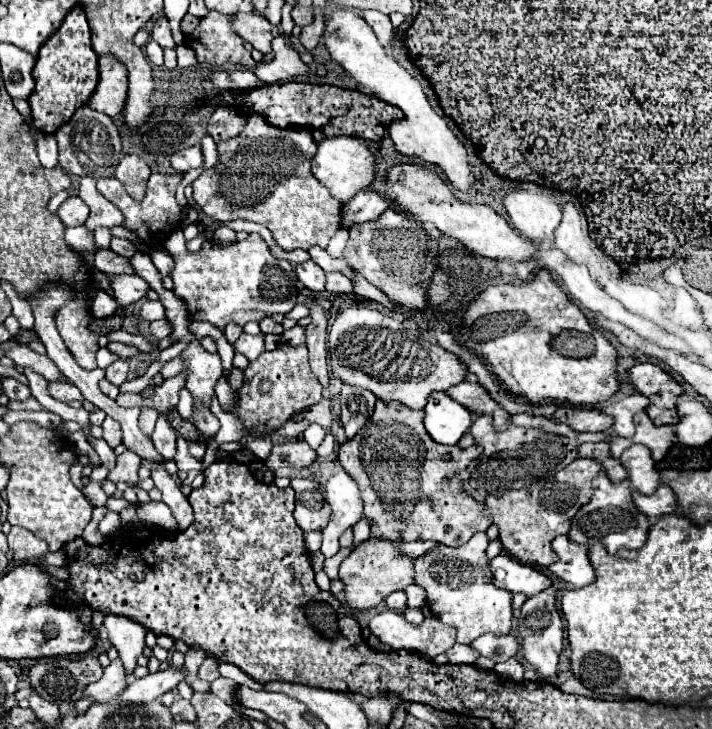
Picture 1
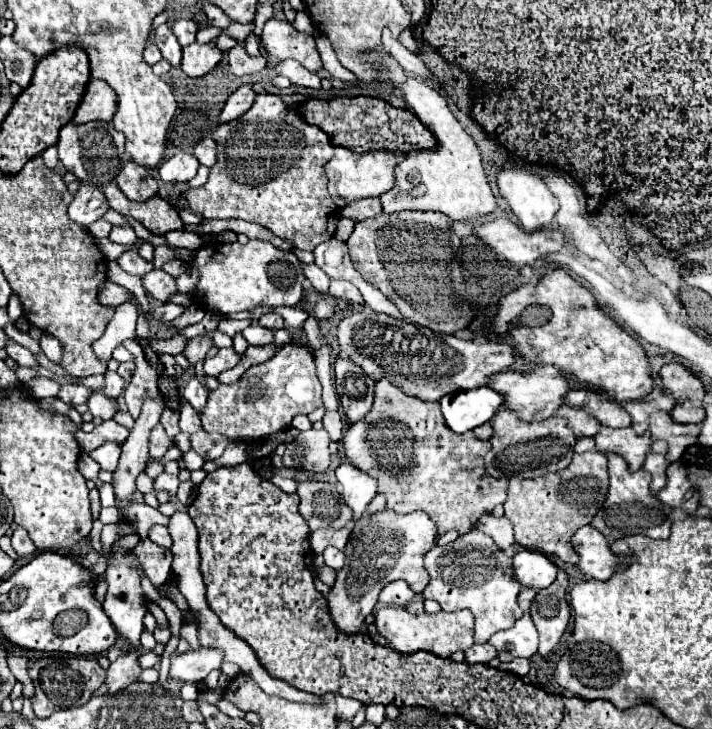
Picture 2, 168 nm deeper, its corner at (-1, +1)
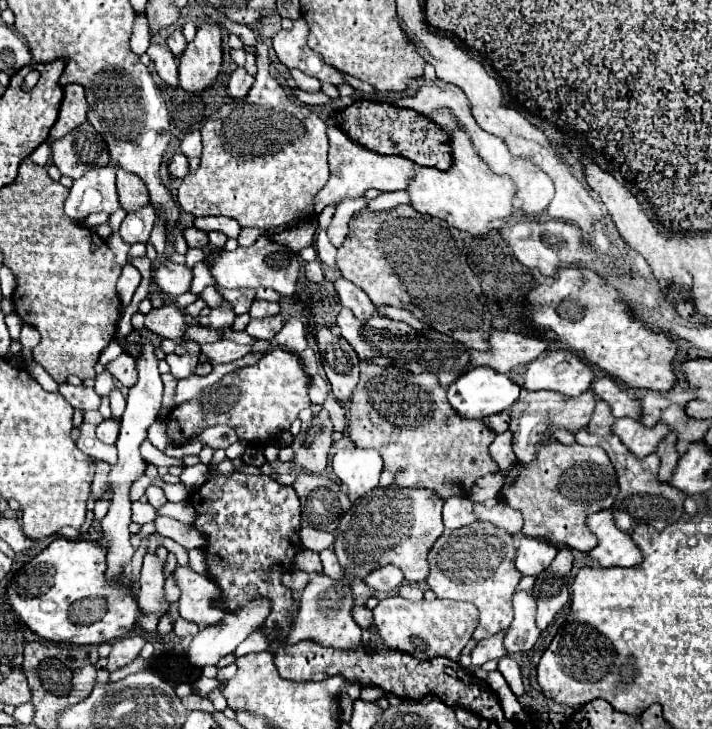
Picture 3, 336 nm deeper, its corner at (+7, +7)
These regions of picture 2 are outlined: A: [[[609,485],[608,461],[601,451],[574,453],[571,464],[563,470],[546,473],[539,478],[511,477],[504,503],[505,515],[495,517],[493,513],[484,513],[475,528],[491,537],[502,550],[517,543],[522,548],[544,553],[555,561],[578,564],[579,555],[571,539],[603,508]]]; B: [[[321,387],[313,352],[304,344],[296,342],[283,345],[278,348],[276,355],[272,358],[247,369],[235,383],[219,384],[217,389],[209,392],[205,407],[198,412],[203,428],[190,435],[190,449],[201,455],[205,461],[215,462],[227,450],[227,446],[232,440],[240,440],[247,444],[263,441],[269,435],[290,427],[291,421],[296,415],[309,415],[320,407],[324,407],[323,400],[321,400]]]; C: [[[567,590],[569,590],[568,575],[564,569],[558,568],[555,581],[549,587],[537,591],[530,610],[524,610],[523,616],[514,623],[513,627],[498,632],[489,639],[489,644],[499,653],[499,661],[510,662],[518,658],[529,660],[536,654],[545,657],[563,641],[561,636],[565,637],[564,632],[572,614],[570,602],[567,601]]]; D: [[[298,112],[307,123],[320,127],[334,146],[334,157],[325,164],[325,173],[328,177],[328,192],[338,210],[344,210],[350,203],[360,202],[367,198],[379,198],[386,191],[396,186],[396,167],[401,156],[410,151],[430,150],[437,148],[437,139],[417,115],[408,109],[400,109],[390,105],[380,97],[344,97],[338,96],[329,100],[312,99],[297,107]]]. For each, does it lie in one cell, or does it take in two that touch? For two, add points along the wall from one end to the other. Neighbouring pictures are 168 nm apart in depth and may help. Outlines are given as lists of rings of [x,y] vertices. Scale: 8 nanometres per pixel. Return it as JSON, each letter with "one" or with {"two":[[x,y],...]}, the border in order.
{"A":{"two":[[504,516],[510,520],[513,537],[516,542]]},"B":{"two":[[202,429],[209,432],[226,434],[232,439]]},"C":{"two":[[530,610],[529,614],[537,631],[538,653]]},"D":{"two":[[334,146],[344,146],[357,152],[389,150],[401,155]]}}

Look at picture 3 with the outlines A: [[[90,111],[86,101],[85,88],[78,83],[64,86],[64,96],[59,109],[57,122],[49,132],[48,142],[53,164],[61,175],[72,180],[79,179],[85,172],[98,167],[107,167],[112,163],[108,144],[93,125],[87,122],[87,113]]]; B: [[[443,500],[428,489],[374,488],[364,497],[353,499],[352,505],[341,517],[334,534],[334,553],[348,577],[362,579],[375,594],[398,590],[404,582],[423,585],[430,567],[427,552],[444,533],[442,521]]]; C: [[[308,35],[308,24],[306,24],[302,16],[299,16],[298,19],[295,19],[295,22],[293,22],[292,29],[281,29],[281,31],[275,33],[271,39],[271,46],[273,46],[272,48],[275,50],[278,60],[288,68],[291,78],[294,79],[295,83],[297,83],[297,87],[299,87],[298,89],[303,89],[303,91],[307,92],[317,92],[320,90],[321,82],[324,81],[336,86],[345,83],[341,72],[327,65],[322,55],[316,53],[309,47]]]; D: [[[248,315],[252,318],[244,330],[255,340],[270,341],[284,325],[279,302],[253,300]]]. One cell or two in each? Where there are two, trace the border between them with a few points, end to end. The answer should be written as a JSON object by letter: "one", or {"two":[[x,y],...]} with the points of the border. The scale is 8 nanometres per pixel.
{"A":{"two":[[86,122],[83,122],[59,138],[48,140]]},"B":{"two":[[364,579],[373,569],[381,565],[392,564],[402,572],[404,581]]},"C":{"two":[[288,69],[298,68],[302,72],[322,81]]},"D":{"two":[[280,314],[264,318],[252,318]]}}

